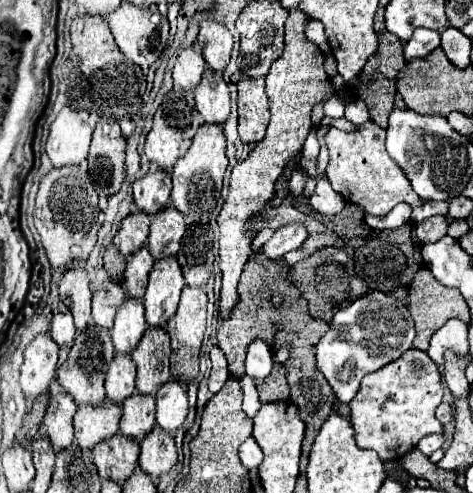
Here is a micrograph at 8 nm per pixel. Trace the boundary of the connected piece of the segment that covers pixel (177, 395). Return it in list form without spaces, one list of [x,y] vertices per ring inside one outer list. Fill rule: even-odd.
[[[170,379],[156,391],[156,423],[166,431],[176,431],[188,415],[188,395],[186,387]]]

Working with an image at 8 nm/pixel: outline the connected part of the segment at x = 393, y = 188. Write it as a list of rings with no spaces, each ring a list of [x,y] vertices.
[[[368,121],[358,125],[352,131],[340,131],[340,129],[330,129],[326,143],[330,149],[330,161],[328,161],[328,179],[332,183],[332,189],[340,193],[346,201],[364,207],[368,213],[376,217],[384,217],[388,211],[392,211],[398,203],[408,203],[412,207],[418,207],[426,203],[420,199],[404,175],[400,167],[392,161],[384,147],[384,135],[386,131],[378,127],[376,123]]]

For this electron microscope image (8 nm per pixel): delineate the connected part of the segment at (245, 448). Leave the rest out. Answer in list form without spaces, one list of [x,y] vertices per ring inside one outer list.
[[[252,437],[246,439],[246,441],[240,445],[240,463],[242,463],[248,471],[260,467],[260,463],[262,463],[262,451],[260,451],[258,443],[256,443]]]

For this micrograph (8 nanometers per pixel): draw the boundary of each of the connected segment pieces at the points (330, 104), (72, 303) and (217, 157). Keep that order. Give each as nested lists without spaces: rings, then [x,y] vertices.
[[[332,95],[326,101],[324,111],[326,111],[326,117],[342,117],[344,115],[344,103],[342,103],[342,99],[338,99],[338,95]]]
[[[68,269],[62,279],[58,281],[58,295],[60,301],[70,309],[74,317],[76,329],[84,331],[90,319],[90,301],[92,301],[92,291],[90,291],[90,281],[84,269]]]
[[[202,125],[190,149],[172,167],[172,181],[222,181],[228,167],[226,137],[220,125]]]

